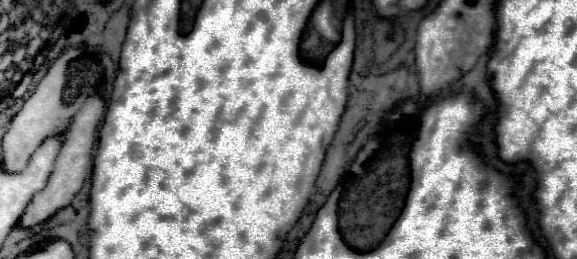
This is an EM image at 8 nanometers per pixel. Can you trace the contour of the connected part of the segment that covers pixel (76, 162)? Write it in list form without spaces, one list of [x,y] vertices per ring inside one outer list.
[[[97,95],[87,99],[87,103],[83,103],[81,111],[75,115],[69,129],[63,133],[63,145],[61,145],[61,151],[57,155],[55,169],[53,169],[53,173],[49,177],[47,187],[33,195],[31,203],[27,205],[21,221],[19,221],[19,227],[31,229],[37,223],[45,223],[49,217],[53,217],[57,211],[61,211],[61,207],[67,207],[73,201],[73,197],[81,191],[85,179],[91,175],[93,147],[97,143],[97,127],[99,127],[99,121],[103,117],[103,111],[105,111],[105,103]]]

